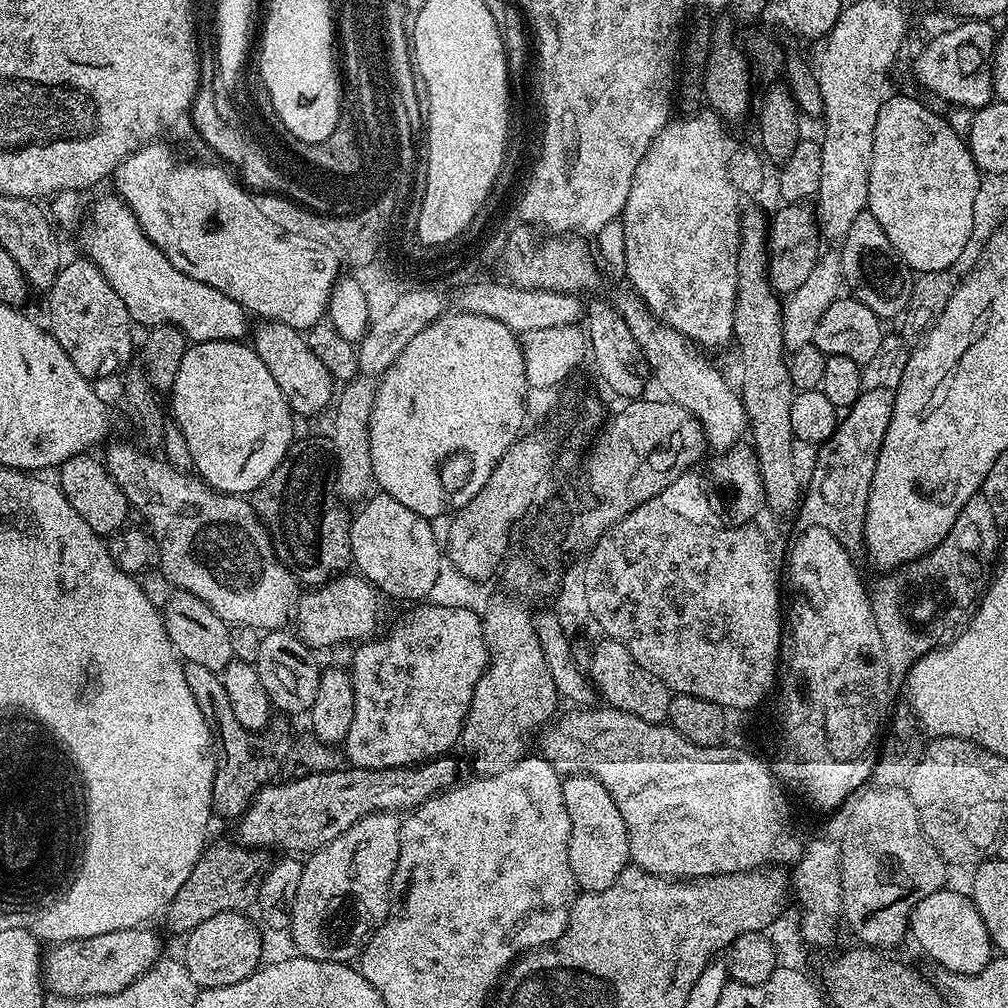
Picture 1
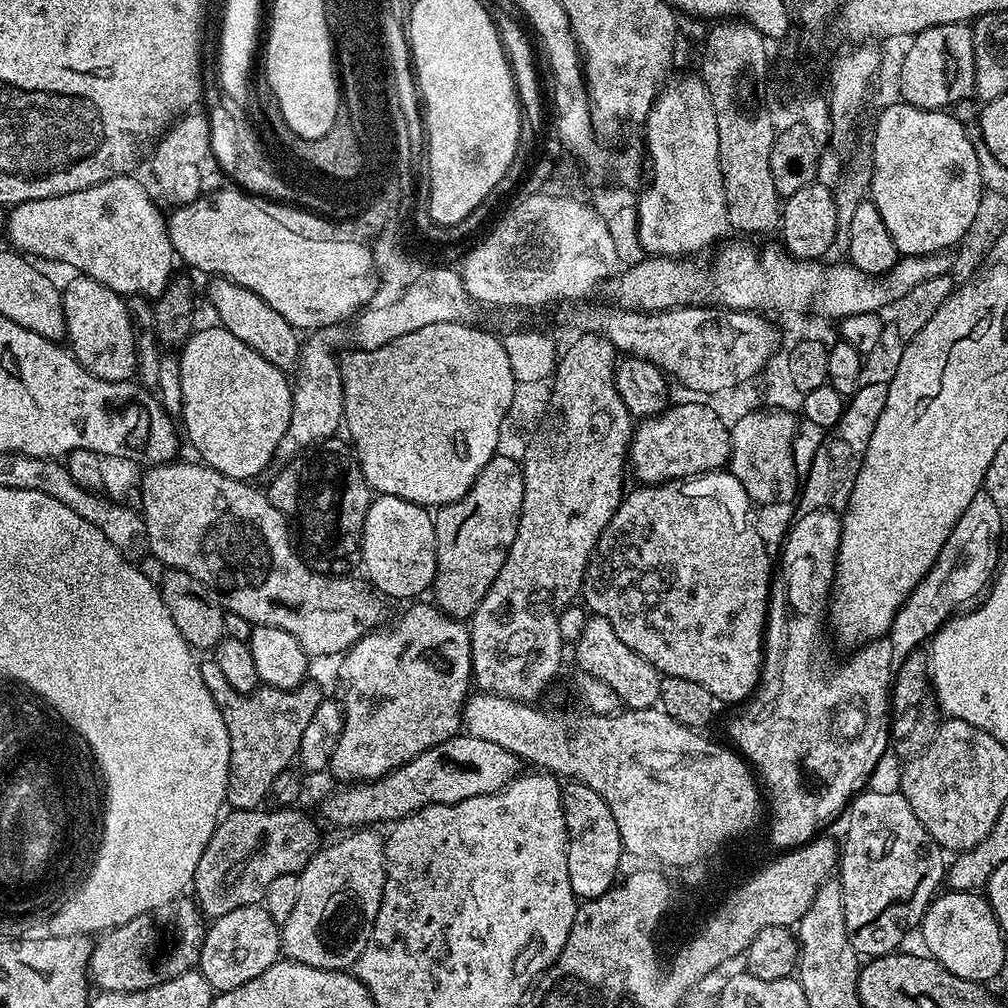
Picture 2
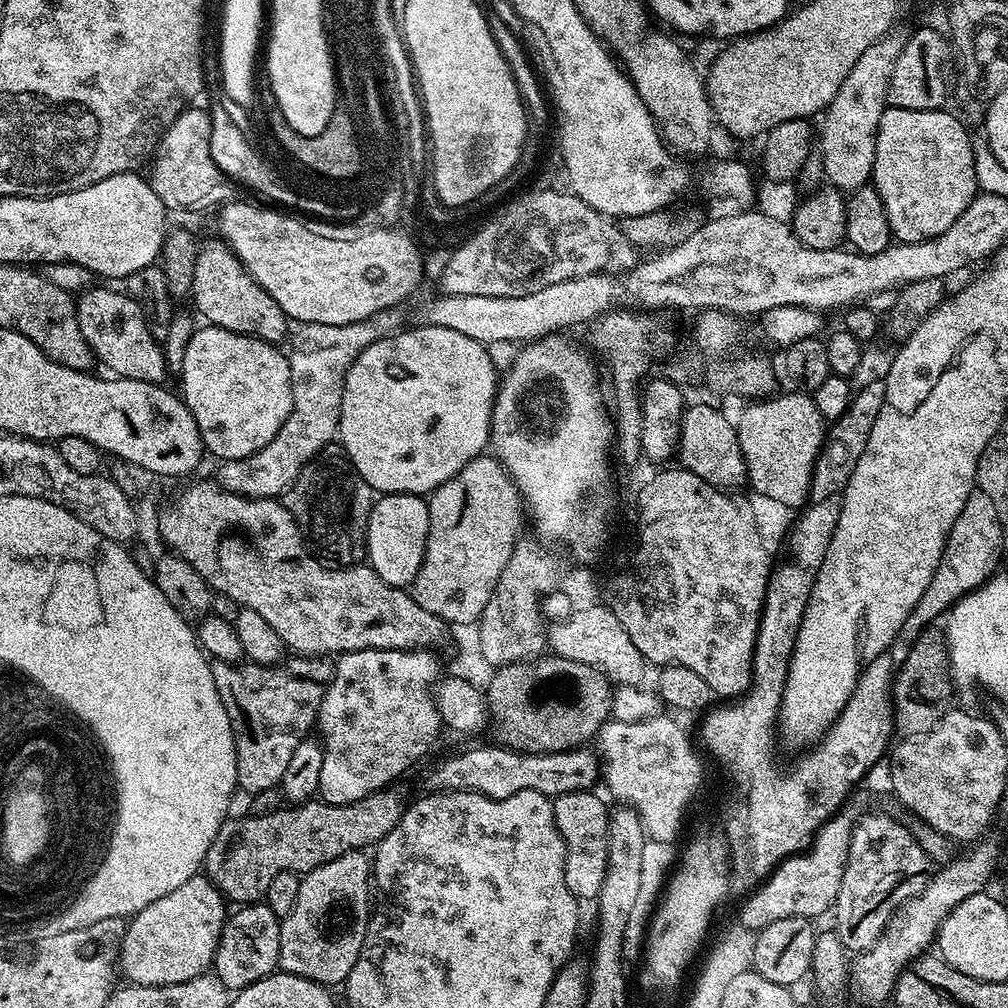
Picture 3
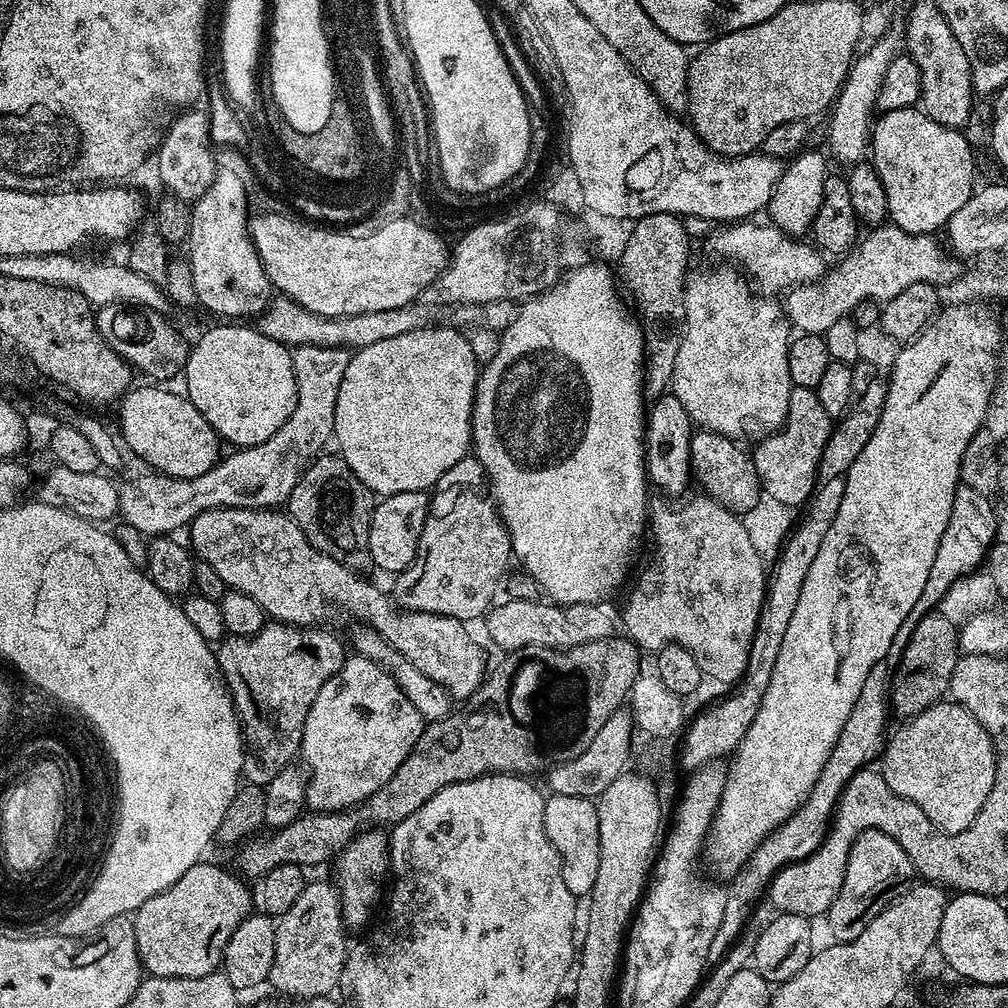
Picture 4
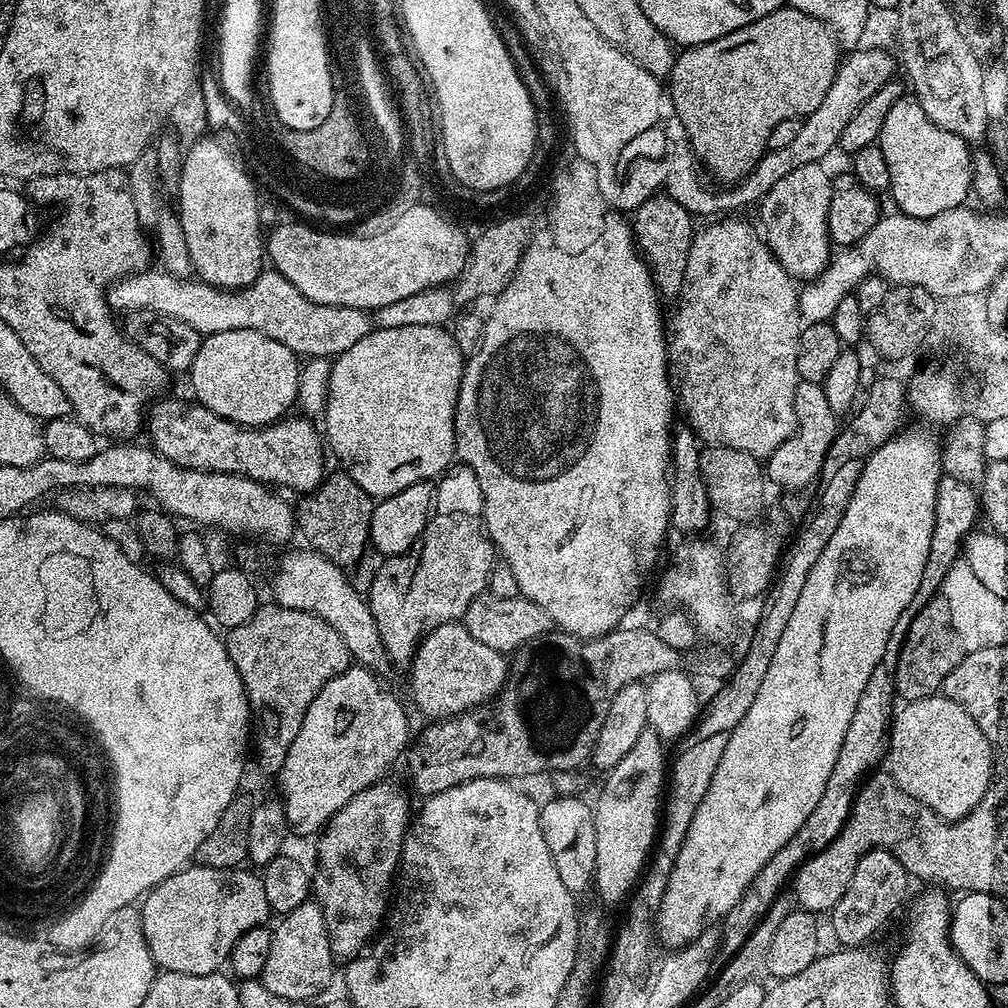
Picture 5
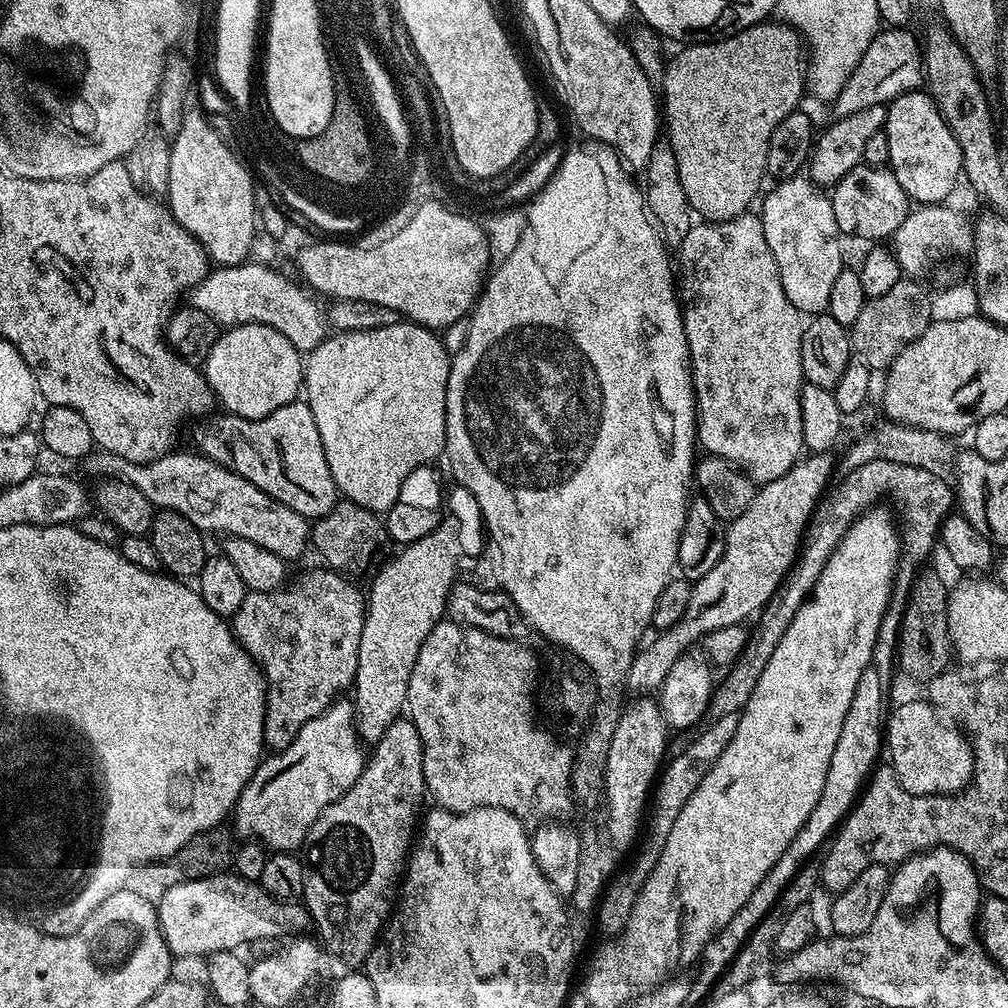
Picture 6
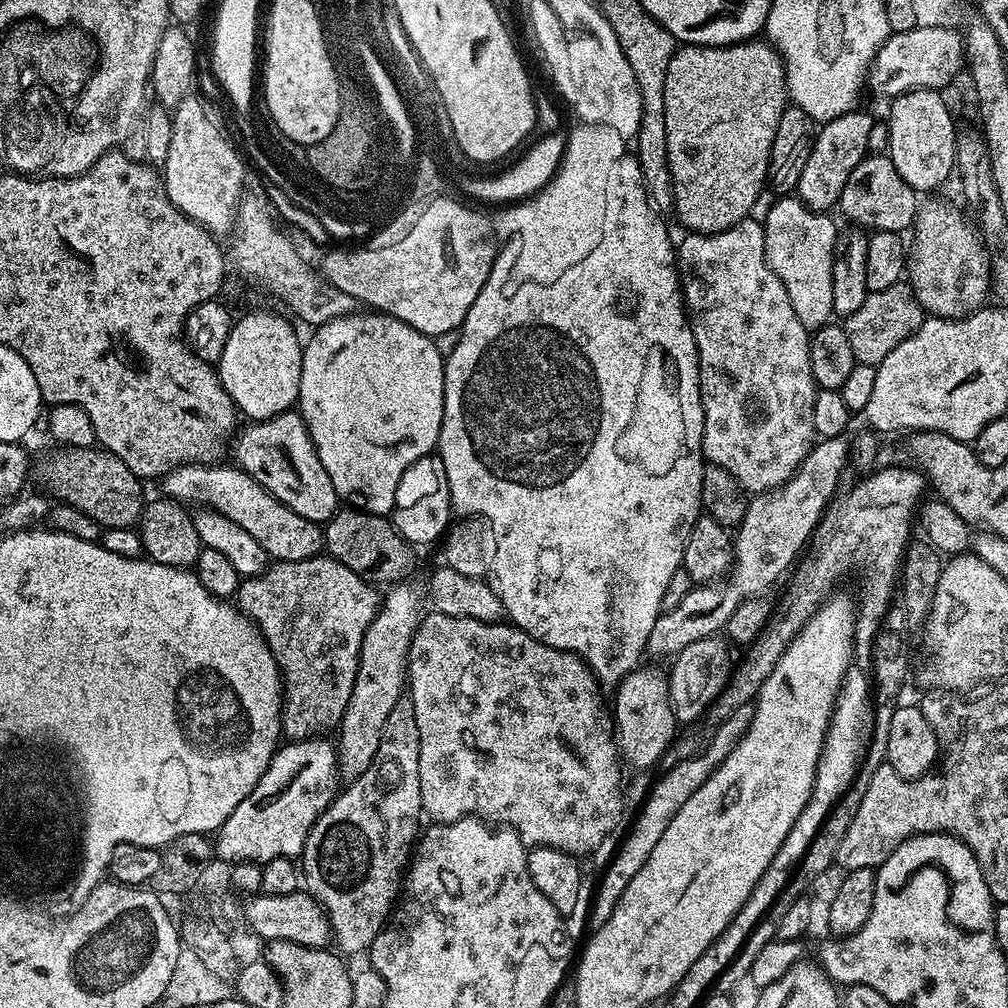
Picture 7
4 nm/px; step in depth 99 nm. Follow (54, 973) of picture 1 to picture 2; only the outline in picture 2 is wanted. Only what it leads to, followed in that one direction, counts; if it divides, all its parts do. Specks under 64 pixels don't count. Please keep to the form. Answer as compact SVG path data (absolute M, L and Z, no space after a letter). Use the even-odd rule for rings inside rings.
M184 899L171 900L169 904L163 904L161 908L156 908L153 912L142 914L130 922L120 924L103 933L92 945L92 957L88 963L91 983L95 987L97 984L97 989L106 992L137 992L160 984L164 980L180 976L183 972L193 971L200 959L200 947L204 940L206 920L197 907L195 899Z

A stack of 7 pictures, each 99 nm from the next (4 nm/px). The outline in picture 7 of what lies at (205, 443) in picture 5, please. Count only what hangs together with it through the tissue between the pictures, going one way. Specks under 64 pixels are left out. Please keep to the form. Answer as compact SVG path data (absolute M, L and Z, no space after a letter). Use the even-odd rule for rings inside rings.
M289 410L271 420L252 422L247 426L249 428L239 435L234 448L234 456L236 452L240 459L239 467L296 514L321 526L327 524L338 511L338 497L299 411Z

